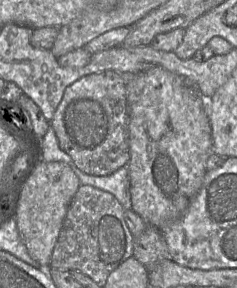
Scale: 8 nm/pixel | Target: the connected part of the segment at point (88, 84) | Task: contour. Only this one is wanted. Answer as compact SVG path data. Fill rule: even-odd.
M115 71L90 74L78 79L65 89L50 126L56 133L61 150L67 153L75 166L85 174L107 176L127 165L130 146L126 79Z

